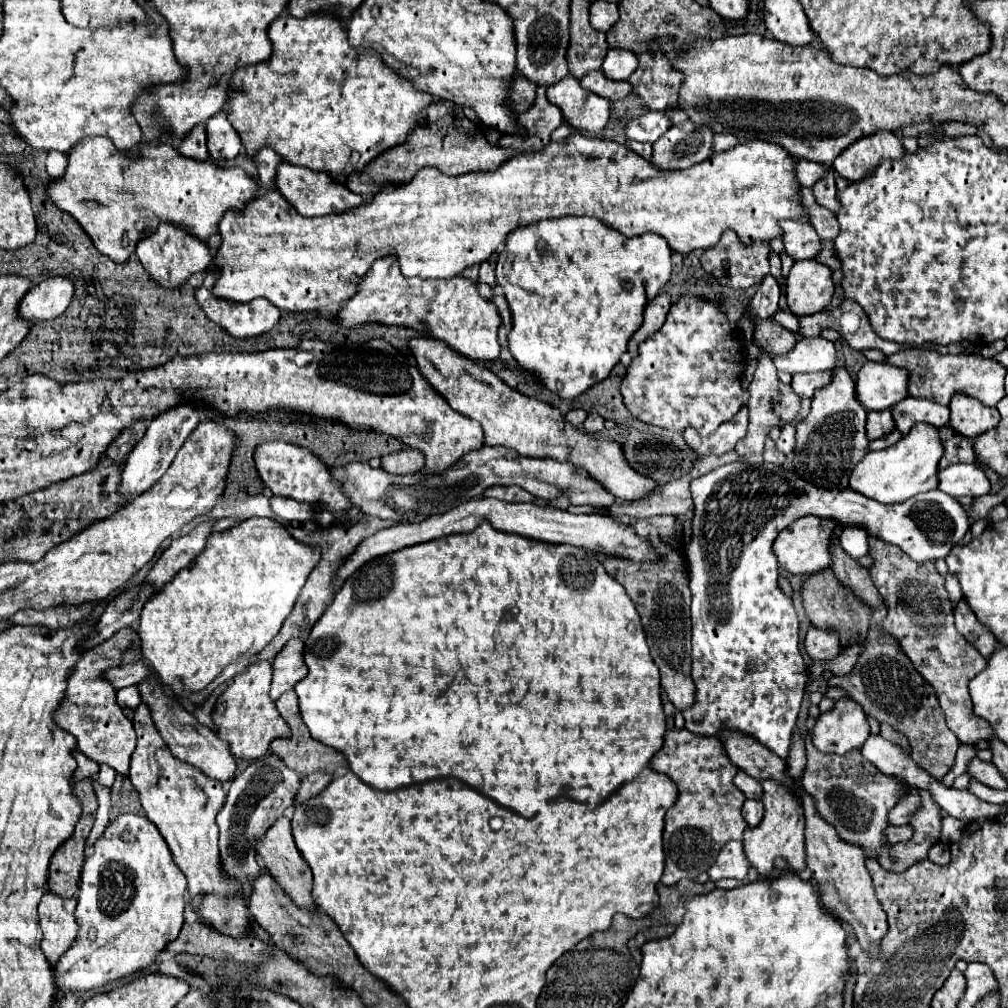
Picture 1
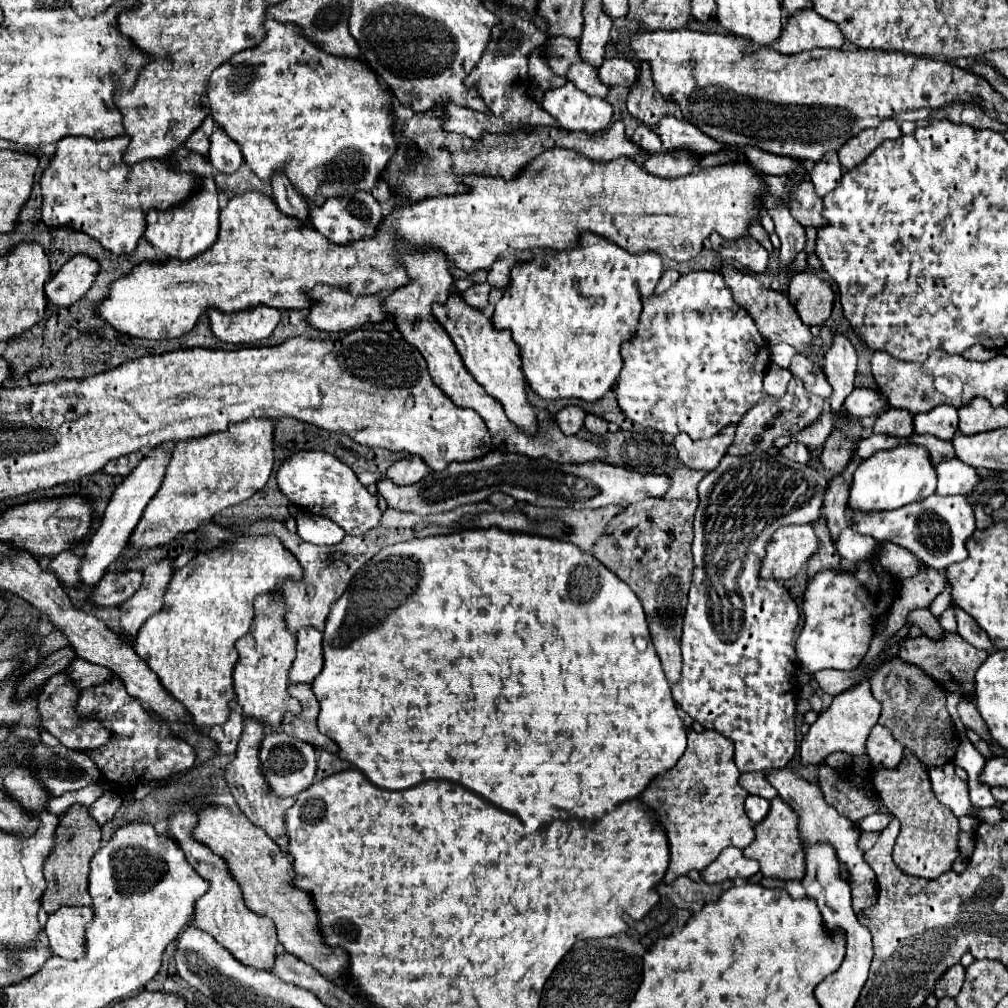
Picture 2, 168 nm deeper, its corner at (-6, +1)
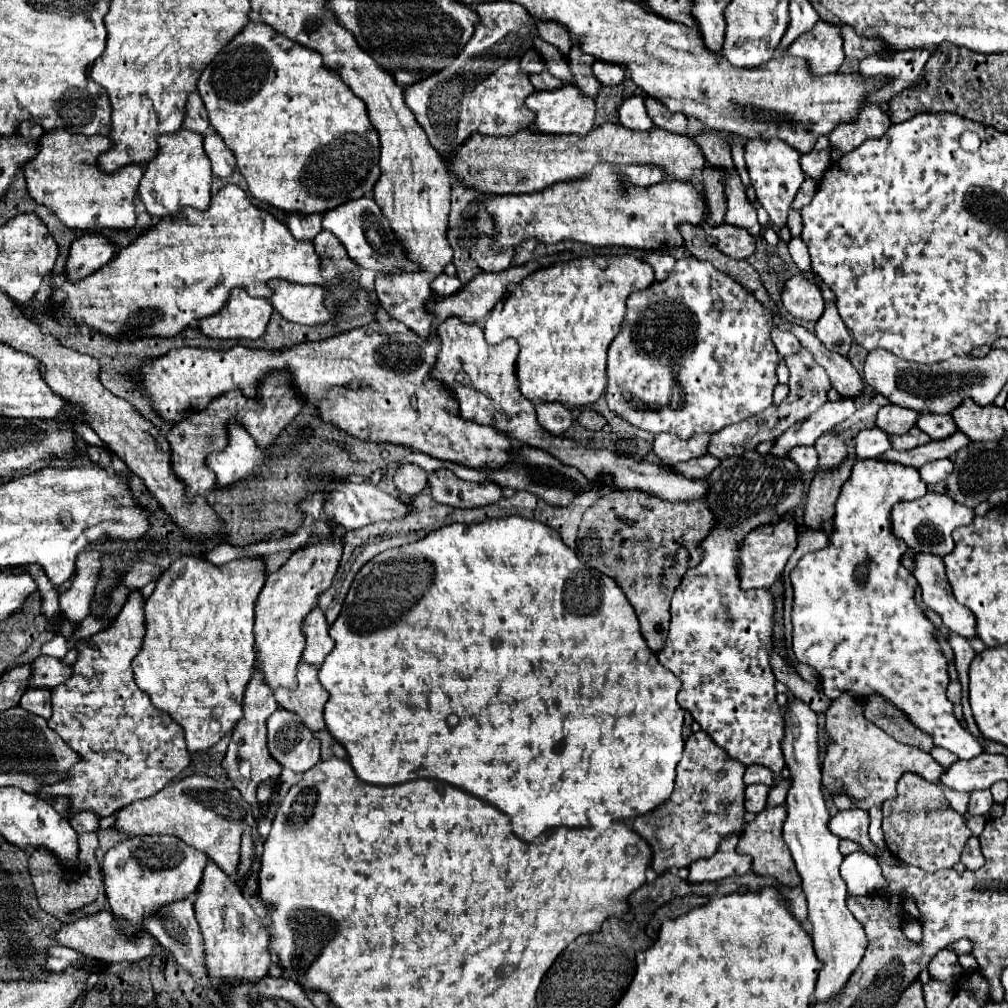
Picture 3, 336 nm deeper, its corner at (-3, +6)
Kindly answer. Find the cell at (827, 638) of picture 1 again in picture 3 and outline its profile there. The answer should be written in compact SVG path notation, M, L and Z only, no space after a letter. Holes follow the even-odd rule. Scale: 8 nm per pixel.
M858 459L854 463L850 479L842 485L836 501L830 547L804 555L790 575L794 589L792 653L798 661L808 663L822 675L822 687L830 701L838 699L842 691L850 691L860 699L878 693L902 709L916 727L930 733L938 747L952 751L958 759L972 759L984 749L978 739L960 725L954 717L952 703L946 699L946 687L950 683L948 663L934 639L934 625L924 617L922 607L914 603L916 579L900 565L906 543L896 539L892 531L882 531L890 523L894 503L920 499L926 493L928 485L922 483L916 467L884 459Z

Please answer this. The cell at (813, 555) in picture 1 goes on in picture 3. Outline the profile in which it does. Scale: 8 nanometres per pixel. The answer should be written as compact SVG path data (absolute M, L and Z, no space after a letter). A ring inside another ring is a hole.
M782 519L778 523L770 523L764 527L754 529L746 541L742 543L742 553L740 553L740 583L742 589L752 589L752 587L770 587L784 571L790 555L794 553L798 545L798 525L794 519Z

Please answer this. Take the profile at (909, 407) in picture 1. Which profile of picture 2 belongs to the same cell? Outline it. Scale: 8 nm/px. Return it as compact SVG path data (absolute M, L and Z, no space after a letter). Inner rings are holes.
M937 406L931 412L915 416L917 434L933 434L941 440L951 440L957 432L957 410L953 406Z

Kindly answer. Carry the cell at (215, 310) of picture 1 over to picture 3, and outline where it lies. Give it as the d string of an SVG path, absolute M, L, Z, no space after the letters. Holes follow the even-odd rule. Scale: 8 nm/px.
M234 289L222 311L200 319L198 329L216 339L258 339L264 335L272 311L268 299L256 299Z

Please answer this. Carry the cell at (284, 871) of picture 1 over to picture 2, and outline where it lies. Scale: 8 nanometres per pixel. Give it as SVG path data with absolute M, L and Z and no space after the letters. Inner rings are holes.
M243 720L243 734L239 738L239 746L235 752L233 762L225 768L225 780L231 788L231 794L235 796L239 808L245 812L245 816L259 828L267 832L271 840L279 844L283 852L287 852L287 834L285 834L285 810L295 804L295 798L279 798L279 796L269 796L269 786L265 784L265 776L261 772L259 764L259 746L265 736L265 726L257 720Z

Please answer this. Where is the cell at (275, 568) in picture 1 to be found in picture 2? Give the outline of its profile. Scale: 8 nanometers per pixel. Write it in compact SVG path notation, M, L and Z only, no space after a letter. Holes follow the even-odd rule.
M241 536L235 542L229 542L229 546L225 548L199 552L181 570L173 572L173 578L163 596L161 612L151 616L139 630L133 650L157 674L163 688L185 706L191 716L191 724L197 730L223 724L229 718L229 702L235 700L233 666L239 660L235 642L251 628L255 616L253 598L261 592L283 590L285 578L299 580L301 574L303 570L299 562L293 560L293 554L289 554L289 550L285 550L275 536Z

